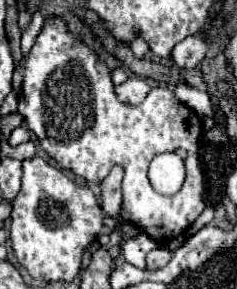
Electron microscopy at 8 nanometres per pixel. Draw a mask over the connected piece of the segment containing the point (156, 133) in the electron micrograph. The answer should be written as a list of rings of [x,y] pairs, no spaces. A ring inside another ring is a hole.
[[[50,16],[44,20],[44,26],[26,58],[24,66],[24,82],[18,98],[18,112],[24,116],[28,128],[38,136],[40,146],[48,152],[50,158],[54,158],[64,170],[74,172],[86,182],[102,182],[110,168],[114,164],[122,164],[126,170],[126,176],[122,180],[122,216],[126,220],[136,222],[148,236],[152,236],[156,242],[166,244],[170,238],[176,238],[178,234],[186,232],[190,224],[198,218],[198,214],[206,208],[204,204],[204,174],[200,168],[200,156],[198,156],[198,138],[200,138],[200,118],[180,104],[172,90],[164,88],[152,88],[144,104],[140,106],[126,106],[118,100],[114,92],[114,82],[110,76],[110,66],[98,60],[98,56],[78,40],[76,34],[68,32],[66,22],[58,16]],[[186,150],[186,180],[178,194],[174,196],[162,196],[146,178],[148,164],[152,156],[162,152],[176,152]]]

